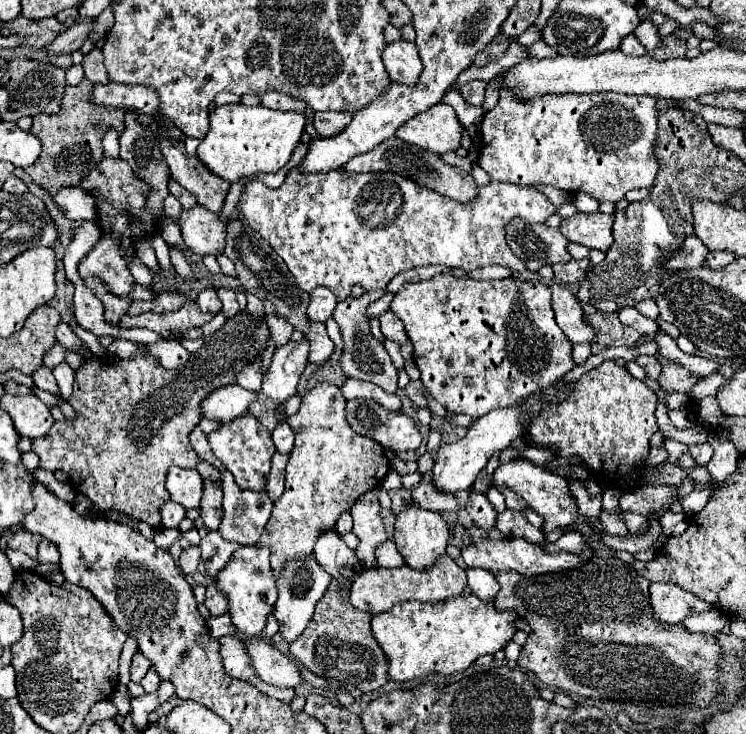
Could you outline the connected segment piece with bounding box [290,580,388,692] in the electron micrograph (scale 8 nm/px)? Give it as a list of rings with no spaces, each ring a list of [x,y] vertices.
[[[332,580],[324,598],[316,604],[316,610],[314,610],[314,616],[312,616],[308,628],[290,644],[290,656],[298,664],[302,664],[310,672],[314,672],[316,676],[322,676],[324,680],[332,682],[332,686],[336,690],[358,688],[360,692],[374,692],[380,686],[384,686],[388,682],[388,678],[386,678],[386,658],[382,658],[382,648],[378,646],[378,642],[374,642],[374,636],[370,630],[370,620],[372,620],[370,614],[356,610],[348,600],[344,600],[340,596],[340,586],[338,586],[338,582]]]

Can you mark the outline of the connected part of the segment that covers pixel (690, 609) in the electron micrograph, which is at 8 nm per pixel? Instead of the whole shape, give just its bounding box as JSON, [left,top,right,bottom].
[650,582,714,624]

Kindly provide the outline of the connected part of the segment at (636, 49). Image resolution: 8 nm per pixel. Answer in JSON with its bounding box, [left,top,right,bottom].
[620,34,646,56]

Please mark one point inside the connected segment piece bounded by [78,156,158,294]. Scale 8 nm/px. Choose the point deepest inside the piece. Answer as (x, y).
(119, 195)

